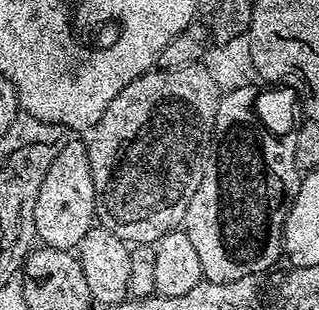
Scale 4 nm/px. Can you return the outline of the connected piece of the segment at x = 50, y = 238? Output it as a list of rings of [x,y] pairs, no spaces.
[[[66,140],[55,155],[55,163],[39,187],[39,199],[35,199],[35,211],[31,215],[33,229],[42,246],[46,249],[76,250],[83,235],[95,225],[95,183],[91,179],[91,163],[86,142]]]

